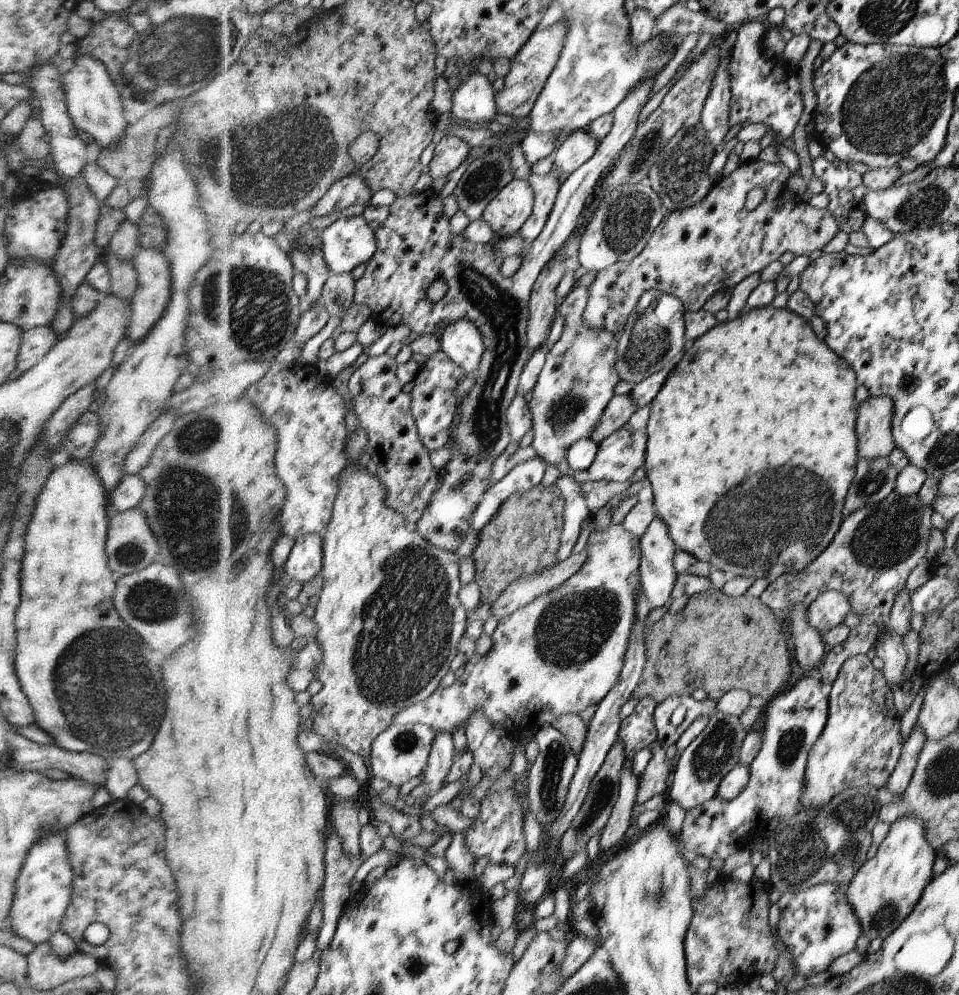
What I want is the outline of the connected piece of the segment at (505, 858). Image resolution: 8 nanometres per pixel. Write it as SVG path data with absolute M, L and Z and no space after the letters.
M508 789L485 796L479 803L478 814L467 821L465 840L467 849L476 859L487 858L490 863L514 865L526 850L527 840L522 832L522 806L516 790Z

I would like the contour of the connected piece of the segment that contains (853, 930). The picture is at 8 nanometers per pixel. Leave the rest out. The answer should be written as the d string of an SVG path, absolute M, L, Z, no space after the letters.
M822 883L800 892L787 892L776 902L782 908L777 933L795 959L795 969L806 977L828 970L836 958L856 948L862 926L847 901L847 886Z

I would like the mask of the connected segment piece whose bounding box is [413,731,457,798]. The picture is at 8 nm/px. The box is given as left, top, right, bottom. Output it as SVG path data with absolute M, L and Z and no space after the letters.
M438 731L435 748L431 754L431 761L426 770L424 781L415 789L413 794L418 798L434 796L444 788L444 780L448 778L454 762L457 760L454 736L446 731Z

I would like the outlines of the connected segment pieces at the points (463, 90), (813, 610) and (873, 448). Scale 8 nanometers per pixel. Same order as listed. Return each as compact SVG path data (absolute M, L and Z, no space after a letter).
M479 71L460 82L453 99L452 114L466 123L486 125L497 113L492 83Z
M835 590L826 591L807 606L807 621L819 633L828 633L831 628L844 623L846 615L852 612L851 604L844 593Z
M880 395L860 403L858 424L858 456L866 460L888 457L895 448L892 432L894 399Z

